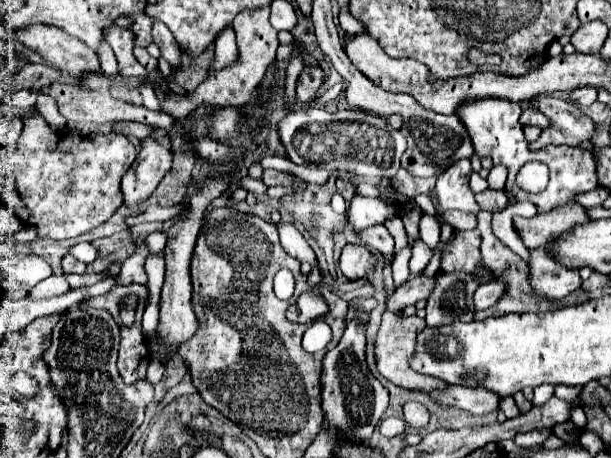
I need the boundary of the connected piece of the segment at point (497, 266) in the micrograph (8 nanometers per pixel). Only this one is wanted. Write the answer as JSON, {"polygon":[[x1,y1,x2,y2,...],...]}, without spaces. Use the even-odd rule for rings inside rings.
{"polygon":[[479,212,477,214,477,228,481,230,481,236,483,236,483,242,481,242,481,254,483,254,483,262,495,270,497,278,507,282,507,292,503,294,503,298,489,310,483,310,483,312,475,312,475,320,483,320,483,318,489,318,489,316,505,316,505,314,511,314,511,312,537,312,539,308,539,300,537,298,531,298,531,284,527,282,527,264,515,254,511,252,507,246,503,246,495,234,491,232,491,212]]}

